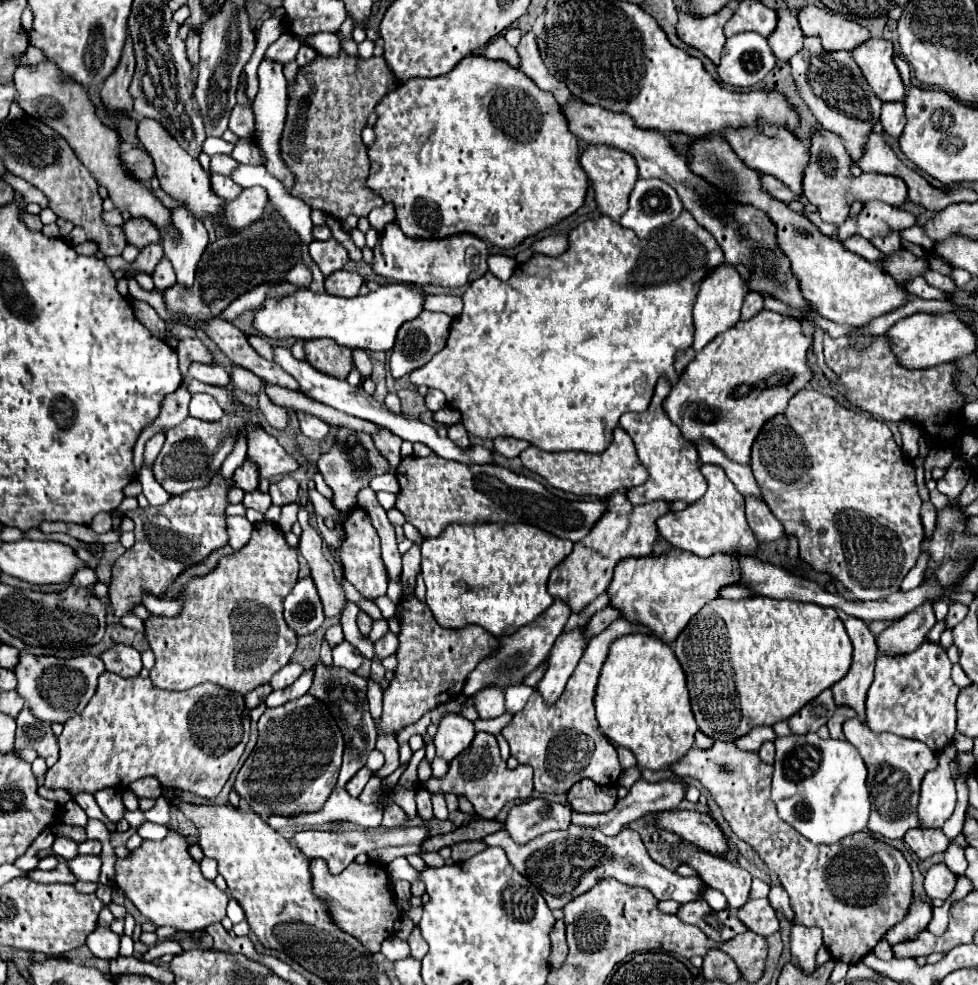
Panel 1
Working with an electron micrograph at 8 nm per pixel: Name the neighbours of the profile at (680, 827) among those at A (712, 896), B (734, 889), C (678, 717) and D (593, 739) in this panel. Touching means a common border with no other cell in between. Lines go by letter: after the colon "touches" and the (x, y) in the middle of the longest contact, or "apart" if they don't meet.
A: apart
B: touches (698, 848)
C: apart
D: apart

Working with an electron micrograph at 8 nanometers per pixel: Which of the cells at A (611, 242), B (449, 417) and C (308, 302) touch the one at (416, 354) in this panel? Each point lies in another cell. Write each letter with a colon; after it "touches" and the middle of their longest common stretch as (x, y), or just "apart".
A: touches (436, 353)
B: apart
C: touches (399, 328)

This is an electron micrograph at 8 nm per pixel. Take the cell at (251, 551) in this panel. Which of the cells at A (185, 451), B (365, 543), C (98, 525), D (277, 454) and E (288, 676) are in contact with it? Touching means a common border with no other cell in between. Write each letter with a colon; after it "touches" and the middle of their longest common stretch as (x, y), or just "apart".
A: apart
B: apart
C: apart
D: apart
E: touches (277, 671)

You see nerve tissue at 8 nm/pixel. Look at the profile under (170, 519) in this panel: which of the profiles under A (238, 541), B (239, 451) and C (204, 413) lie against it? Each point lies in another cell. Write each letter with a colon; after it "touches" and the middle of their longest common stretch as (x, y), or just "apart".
A: touches (227, 530)
B: touches (224, 475)
C: apart

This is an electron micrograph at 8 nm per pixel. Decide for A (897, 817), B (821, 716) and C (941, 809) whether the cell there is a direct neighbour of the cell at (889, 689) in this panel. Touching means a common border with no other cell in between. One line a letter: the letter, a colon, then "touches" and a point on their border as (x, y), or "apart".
A: touches (903, 737)
B: apart
C: touches (944, 747)

